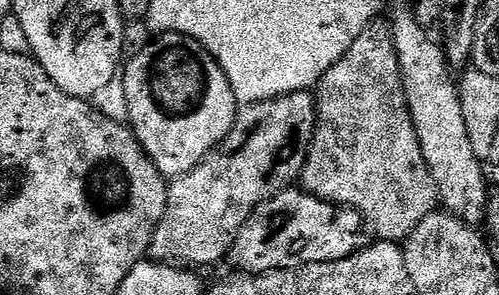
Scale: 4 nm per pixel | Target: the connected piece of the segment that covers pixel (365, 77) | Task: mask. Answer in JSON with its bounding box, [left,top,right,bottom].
[300,45,439,240]

